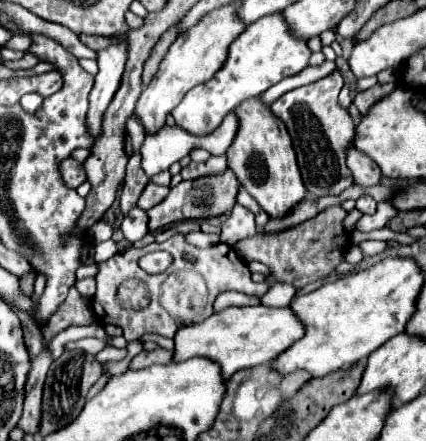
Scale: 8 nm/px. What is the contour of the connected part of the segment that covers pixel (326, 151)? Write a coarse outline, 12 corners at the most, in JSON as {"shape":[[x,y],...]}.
{"shape":[[339,69],[271,105],[315,197],[353,185]]}

